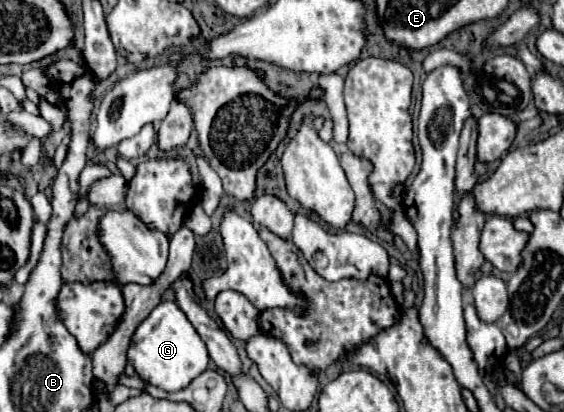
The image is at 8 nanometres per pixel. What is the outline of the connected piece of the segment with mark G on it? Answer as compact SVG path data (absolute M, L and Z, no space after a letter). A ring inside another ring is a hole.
M173 301L159 303L149 317L137 327L131 347L127 351L129 363L135 367L137 375L167 393L175 393L179 389L185 389L199 373L207 371L209 367L209 355L207 347L193 329L193 325L187 321L183 311Z

